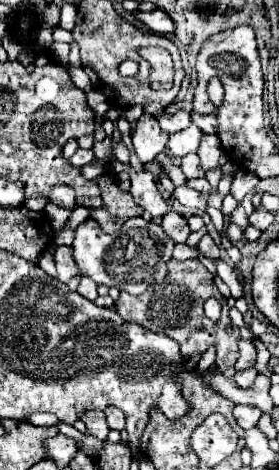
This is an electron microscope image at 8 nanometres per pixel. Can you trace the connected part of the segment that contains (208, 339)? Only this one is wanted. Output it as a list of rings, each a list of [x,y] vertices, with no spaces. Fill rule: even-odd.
[[[171,259],[167,263],[167,277],[163,283],[155,285],[155,287],[149,287],[143,295],[135,297],[135,295],[129,295],[129,293],[121,293],[119,295],[119,301],[115,305],[117,313],[125,319],[125,321],[133,321],[133,323],[141,323],[145,329],[149,331],[155,331],[159,335],[167,335],[171,339],[175,339],[181,347],[181,355],[183,359],[191,361],[193,357],[197,355],[203,355],[211,345],[217,347],[217,367],[221,371],[225,371],[227,367],[233,367],[239,353],[237,353],[237,341],[239,341],[239,329],[235,327],[235,335],[227,335],[225,333],[225,325],[229,325],[229,317],[227,317],[227,299],[221,297],[221,303],[223,303],[223,315],[219,321],[211,321],[205,317],[203,313],[203,303],[209,299],[209,297],[215,297],[217,295],[217,287],[215,283],[211,281],[213,275],[205,269],[203,263],[199,261],[175,261]]]

